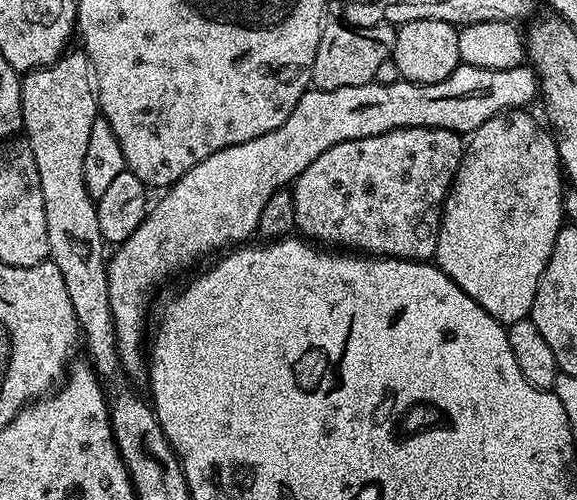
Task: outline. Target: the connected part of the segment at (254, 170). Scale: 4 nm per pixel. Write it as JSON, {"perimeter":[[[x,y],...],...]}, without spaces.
{"perimeter":[[[521,64],[514,68],[495,70],[494,68],[478,68],[477,66],[459,65],[444,82],[438,84],[418,84],[417,82],[380,82],[373,80],[365,86],[354,88],[334,88],[318,90],[309,88],[298,100],[294,112],[286,120],[286,124],[278,124],[274,132],[266,132],[266,136],[258,136],[254,140],[246,140],[242,144],[234,144],[230,148],[222,148],[214,152],[214,156],[206,156],[190,172],[186,172],[177,182],[163,191],[160,203],[153,205],[144,218],[143,224],[126,239],[119,243],[116,250],[111,251],[107,259],[108,295],[112,319],[116,325],[116,343],[120,349],[120,361],[132,374],[145,369],[146,366],[146,334],[144,338],[144,309],[152,298],[152,290],[156,290],[171,274],[184,270],[195,264],[199,258],[207,254],[227,251],[237,244],[249,241],[248,237],[256,234],[256,226],[260,223],[262,208],[266,208],[266,200],[274,196],[274,192],[289,184],[295,183],[297,176],[307,166],[314,164],[326,148],[334,148],[334,144],[342,144],[346,140],[378,136],[382,132],[401,130],[407,126],[425,126],[426,128],[446,128],[461,136],[471,135],[486,120],[504,110],[515,110],[527,107],[527,102],[537,101],[538,79],[531,65]]]}

